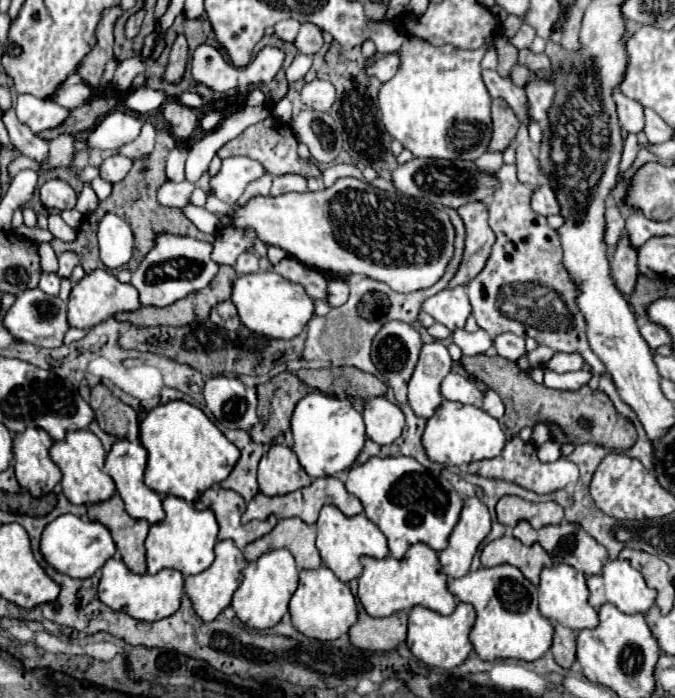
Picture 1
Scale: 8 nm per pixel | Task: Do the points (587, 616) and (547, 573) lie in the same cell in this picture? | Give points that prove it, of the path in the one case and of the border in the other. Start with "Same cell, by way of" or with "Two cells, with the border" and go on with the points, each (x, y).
Same cell, by way of (570, 605), (554, 583)

